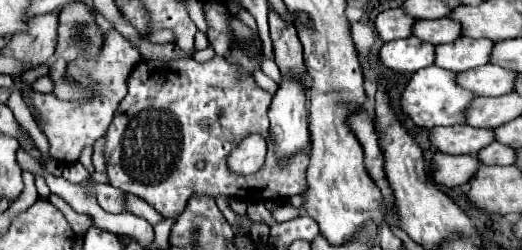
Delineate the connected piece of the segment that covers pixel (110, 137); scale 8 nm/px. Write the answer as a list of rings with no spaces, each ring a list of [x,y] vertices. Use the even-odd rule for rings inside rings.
[[[215,56],[213,60],[201,64],[191,60],[173,60],[173,72],[157,72],[157,60],[141,60],[127,78],[129,92],[121,100],[111,128],[107,130],[105,144],[105,160],[107,174],[111,186],[127,190],[151,206],[161,210],[175,208],[173,202],[189,202],[194,194],[239,197],[251,200],[253,196],[261,196],[261,200],[279,200],[291,198],[305,190],[305,170],[309,164],[309,156],[295,156],[291,164],[279,168],[275,164],[275,146],[269,134],[267,110],[271,102],[271,94],[261,90],[253,76],[241,74],[239,66],[229,64],[223,56]],[[261,134],[265,138],[268,152],[263,168],[259,168],[251,176],[237,176],[227,166],[227,156],[245,136]]]

